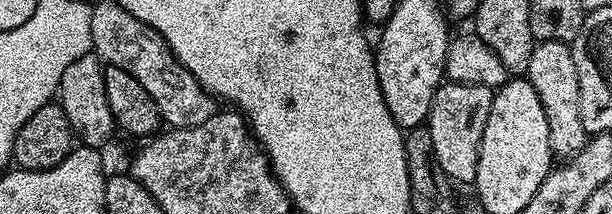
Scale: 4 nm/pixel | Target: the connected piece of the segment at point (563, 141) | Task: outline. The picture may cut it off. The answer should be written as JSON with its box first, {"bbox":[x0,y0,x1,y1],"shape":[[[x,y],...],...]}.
{"bbox":[526,41,590,157],"shape":[[[558,41],[537,42],[530,53],[530,65],[526,78],[530,85],[534,85],[534,93],[538,93],[538,97],[546,109],[553,156],[571,157],[578,154],[590,136],[582,125],[578,69],[574,65],[571,46]]]}

